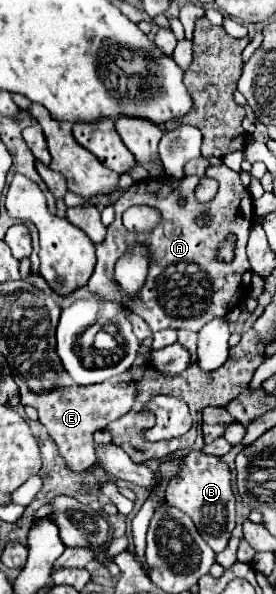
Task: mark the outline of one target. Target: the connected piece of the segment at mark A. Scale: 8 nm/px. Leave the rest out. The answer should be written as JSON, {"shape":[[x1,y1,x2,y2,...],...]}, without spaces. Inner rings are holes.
{"shape":[[226,165,208,167,206,175,218,181,218,193,216,197,204,205,198,203,194,197,194,191,200,183,200,177,186,177,180,183,174,183,166,177,158,179,146,179,140,183,134,183,128,191,120,195,116,201,116,219,108,227,106,239,102,245,96,245,96,269,88,281,88,289,96,291,100,295,106,295,108,299,118,297,118,285,112,283,114,263,134,245,134,243,146,243,150,247,150,273,148,279,140,291,138,301,132,305,134,313,140,315,152,331,162,329,188,329,188,331,200,331,210,319,226,317,228,311,238,307,242,299,248,295,252,281,252,269,246,257,246,243,250,229,254,225,254,201,250,191,240,181,240,175],[186,197,186,205,180,205,178,199],[132,205,148,205,160,211,162,219,160,223,146,233,130,233,122,225,122,213],[200,213,208,213,210,219,206,225,198,225,196,217],[236,233,236,255,232,263,222,263,216,257,218,245,226,239,226,235]]}

